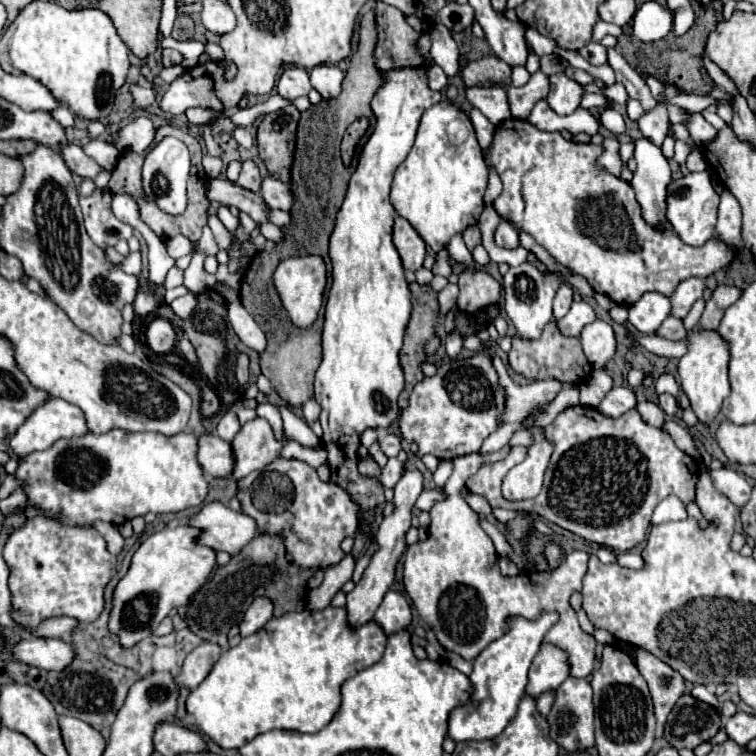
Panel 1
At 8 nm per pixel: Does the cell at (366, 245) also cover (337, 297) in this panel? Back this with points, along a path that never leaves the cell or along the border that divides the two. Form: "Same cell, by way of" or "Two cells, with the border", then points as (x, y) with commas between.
Same cell, by way of (363, 273)

